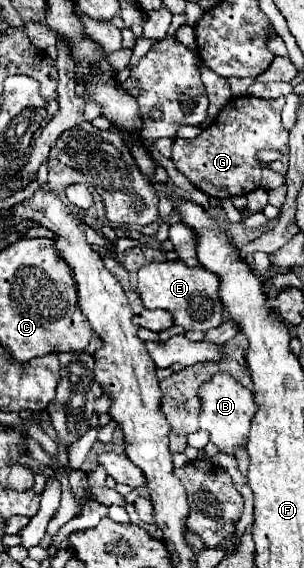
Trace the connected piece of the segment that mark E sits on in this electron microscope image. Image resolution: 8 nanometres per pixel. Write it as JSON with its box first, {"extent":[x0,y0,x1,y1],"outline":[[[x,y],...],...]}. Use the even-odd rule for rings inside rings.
{"extent":[136,261,224,331],"outline":[[[164,261],[148,263],[138,271],[136,293],[146,309],[166,309],[174,317],[174,325],[188,331],[208,331],[220,327],[224,321],[222,303],[218,299],[220,279],[218,275],[206,271],[204,267],[188,267],[184,261]]]}

